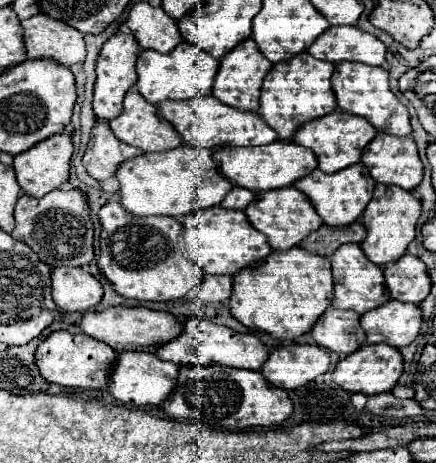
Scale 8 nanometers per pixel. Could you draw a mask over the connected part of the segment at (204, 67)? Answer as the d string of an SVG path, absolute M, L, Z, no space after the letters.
M179 43L171 53L157 53L153 49L141 51L137 59L137 89L139 93L153 105L165 101L165 99L193 99L203 97L211 93L213 79L217 75L219 61L213 59L207 51L201 47L195 47L193 43Z

